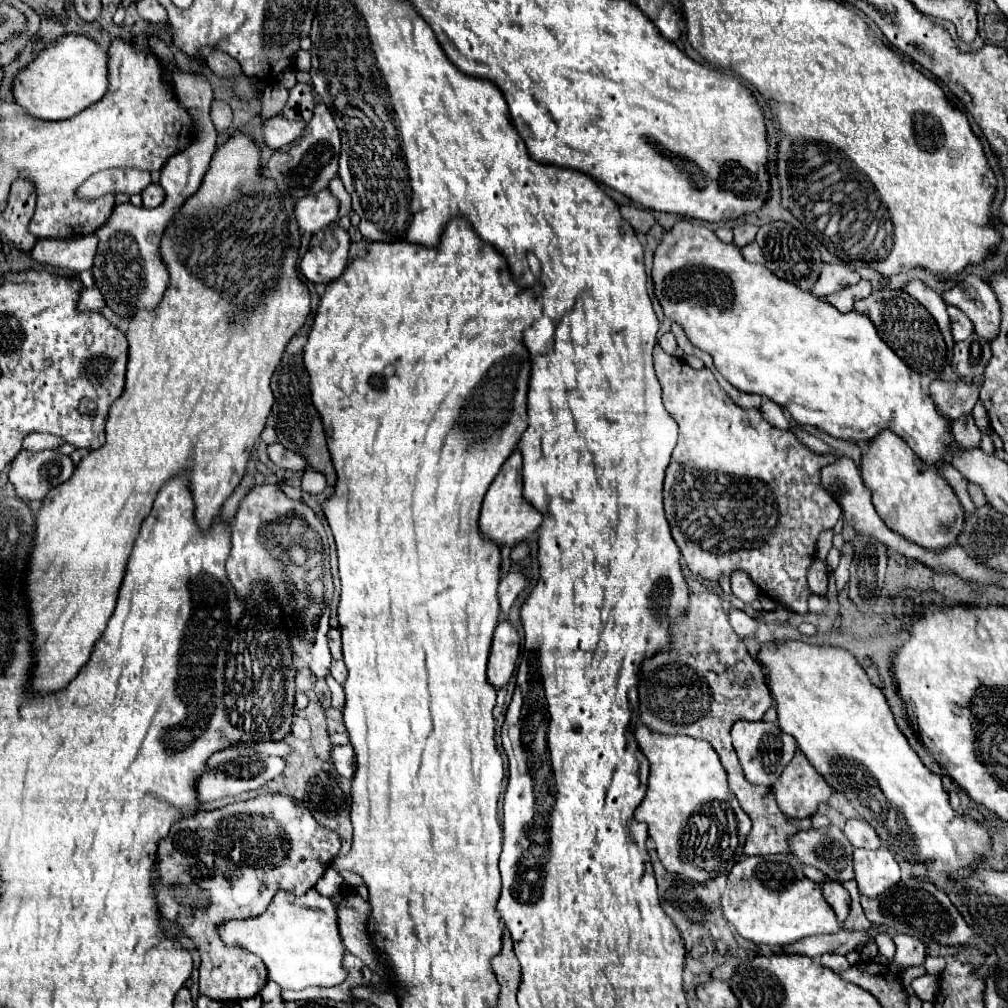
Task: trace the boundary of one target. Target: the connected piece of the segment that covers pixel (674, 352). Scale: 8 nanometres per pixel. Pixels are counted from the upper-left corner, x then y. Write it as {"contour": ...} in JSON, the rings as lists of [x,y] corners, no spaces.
{"contour":[[[667,332],[667,334],[663,334],[663,336],[659,338],[659,344],[661,344],[661,348],[663,348],[667,354],[671,354],[671,356],[679,356],[679,358],[683,356],[683,350],[677,346],[673,332]]]}

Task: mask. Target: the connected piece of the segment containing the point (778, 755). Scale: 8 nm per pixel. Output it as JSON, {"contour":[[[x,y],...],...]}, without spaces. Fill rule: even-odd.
{"contour":[[[739,720],[737,724],[733,724],[731,738],[733,738],[733,746],[739,754],[745,778],[753,784],[773,786],[773,782],[781,776],[781,770],[785,770],[785,766],[791,762],[793,754],[797,752],[797,742],[793,742],[793,738],[789,738],[789,734],[785,734],[777,726],[777,722]]]}

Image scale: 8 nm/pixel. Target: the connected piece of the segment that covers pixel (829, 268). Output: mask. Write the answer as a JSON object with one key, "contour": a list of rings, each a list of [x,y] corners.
{"contour":[[[825,264],[823,270],[821,270],[821,276],[815,282],[815,286],[813,286],[811,292],[815,296],[823,298],[823,296],[827,296],[831,292],[837,292],[837,290],[845,288],[845,286],[857,284],[859,280],[861,280],[861,276],[855,270],[847,268],[847,266],[841,266],[841,264]]]}

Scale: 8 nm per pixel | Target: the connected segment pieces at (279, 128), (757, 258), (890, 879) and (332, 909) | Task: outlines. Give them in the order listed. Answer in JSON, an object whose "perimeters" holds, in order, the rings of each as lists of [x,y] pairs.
{"perimeters":[[[[273,116],[265,124],[265,142],[267,142],[267,146],[277,150],[277,148],[293,142],[295,138],[299,138],[305,126],[307,124],[299,122],[299,120],[287,120],[283,116]]],[[[757,242],[747,244],[747,246],[743,248],[743,256],[745,256],[745,260],[747,260],[747,262],[759,262],[759,264],[763,264],[763,262],[765,262],[765,258],[763,258],[761,248],[757,246]]],[[[885,846],[877,850],[857,848],[853,854],[855,882],[865,896],[879,896],[901,880],[901,868],[893,852]]],[[[315,888],[303,896],[279,890],[265,914],[225,922],[225,926],[219,928],[219,934],[225,944],[239,944],[257,954],[269,970],[269,980],[277,982],[283,990],[337,986],[347,978],[347,970],[341,964],[345,946],[339,934],[336,904],[331,898],[321,896]]]]}

